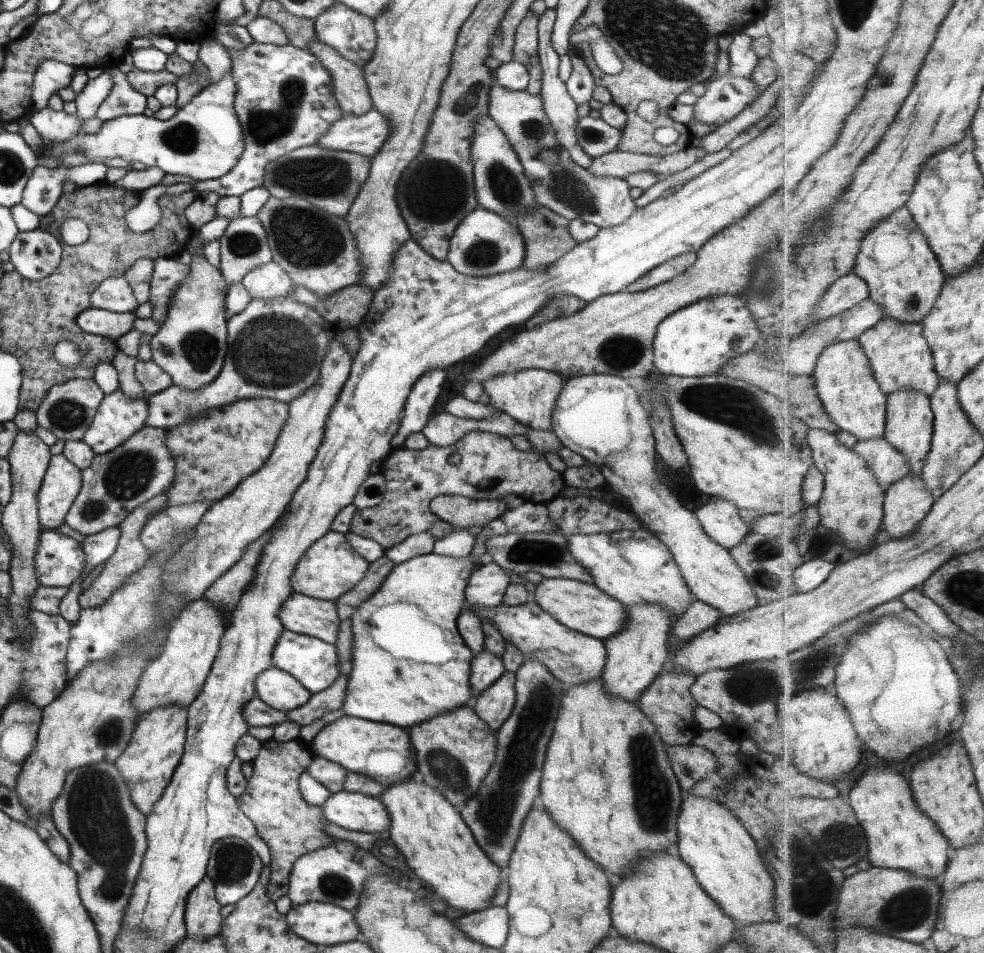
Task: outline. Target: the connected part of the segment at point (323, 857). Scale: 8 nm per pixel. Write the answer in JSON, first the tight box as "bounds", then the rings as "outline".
{"bounds":[286,838,393,911],"outline":[[[333,838],[332,844],[306,852],[295,860],[288,878],[286,895],[290,900],[290,906],[315,900],[351,911],[358,904],[367,877],[378,872],[393,872],[393,870],[372,854],[361,852],[361,848],[352,842]]]}

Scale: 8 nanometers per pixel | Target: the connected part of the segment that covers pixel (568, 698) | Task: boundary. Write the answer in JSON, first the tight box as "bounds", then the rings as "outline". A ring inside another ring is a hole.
{"bounds":[539,678,684,880],"outline":[[[600,678],[571,684],[564,689],[553,730],[542,766],[539,798],[550,819],[574,840],[587,858],[596,862],[614,880],[617,879],[615,876],[624,876],[631,860],[641,860],[649,852],[661,852],[676,844],[676,820],[684,793],[666,760],[665,744],[635,702],[604,692]],[[582,770],[592,770],[609,780],[603,798],[591,802],[577,794],[573,778]]]}

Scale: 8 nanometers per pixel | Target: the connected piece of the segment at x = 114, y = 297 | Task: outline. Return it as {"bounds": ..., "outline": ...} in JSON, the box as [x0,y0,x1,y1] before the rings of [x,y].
{"bounds":[89,276,138,313],"outline":[[[112,276],[100,282],[91,293],[89,306],[109,312],[133,313],[138,304],[133,298],[129,283],[123,276]]]}

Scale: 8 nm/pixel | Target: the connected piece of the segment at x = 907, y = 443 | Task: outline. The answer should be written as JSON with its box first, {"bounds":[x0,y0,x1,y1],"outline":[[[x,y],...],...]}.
{"bounds":[884,388,934,476],"outline":[[[904,388],[892,392],[888,396],[888,413],[886,422],[886,434],[884,437],[898,449],[905,452],[910,464],[910,474],[922,476],[927,460],[927,455],[932,447],[934,439],[934,408],[932,397],[925,391],[915,388]]]}

